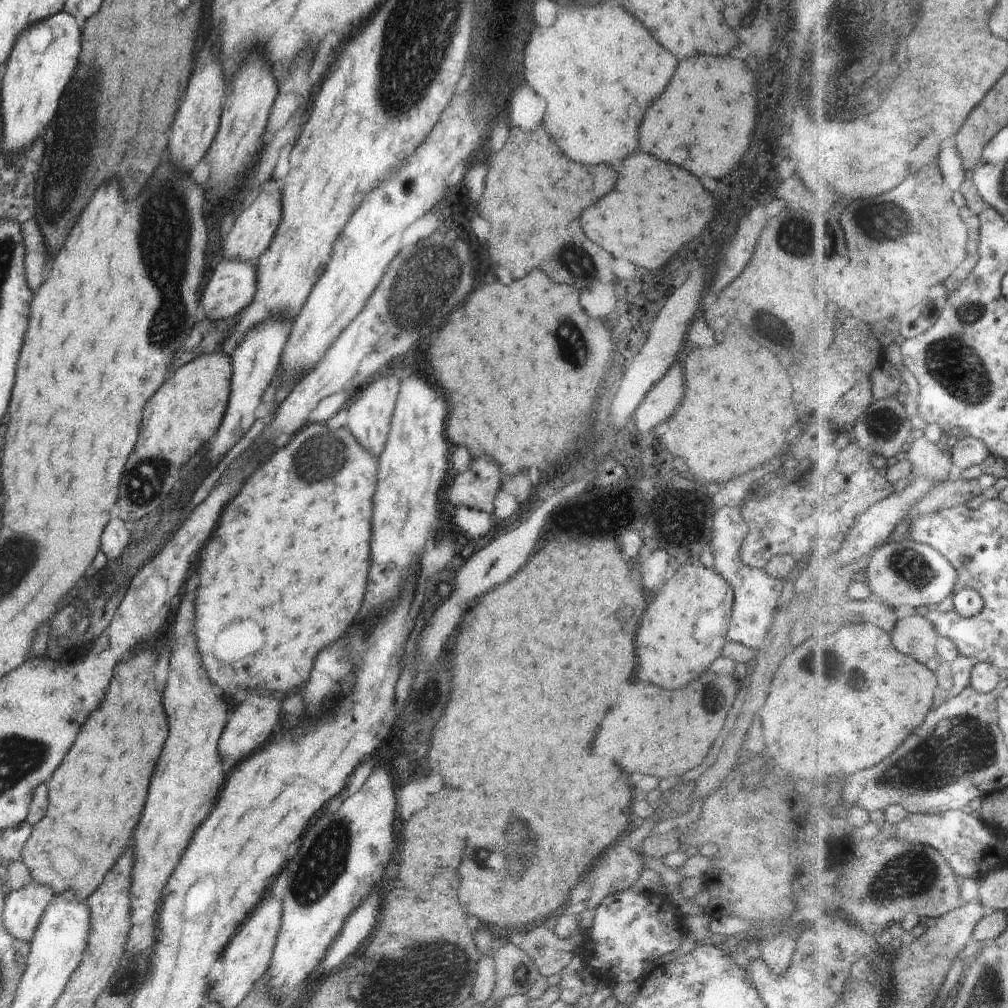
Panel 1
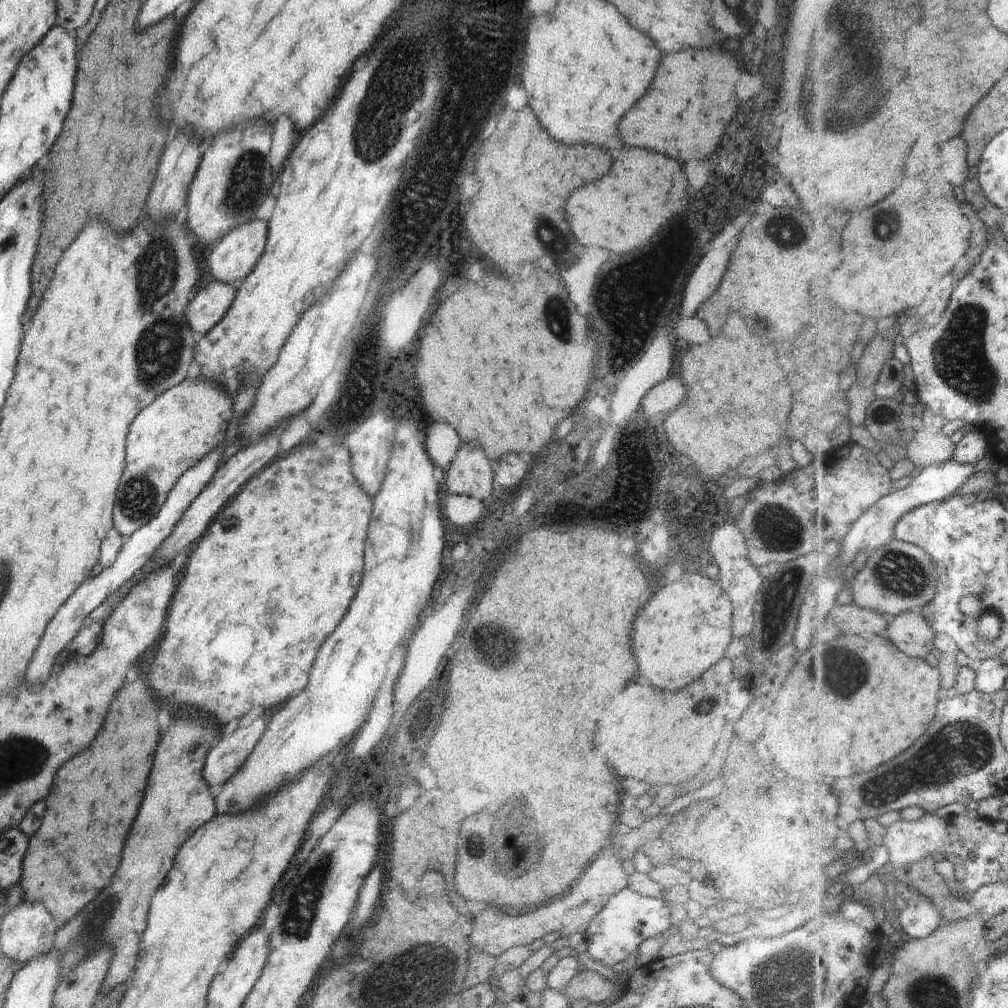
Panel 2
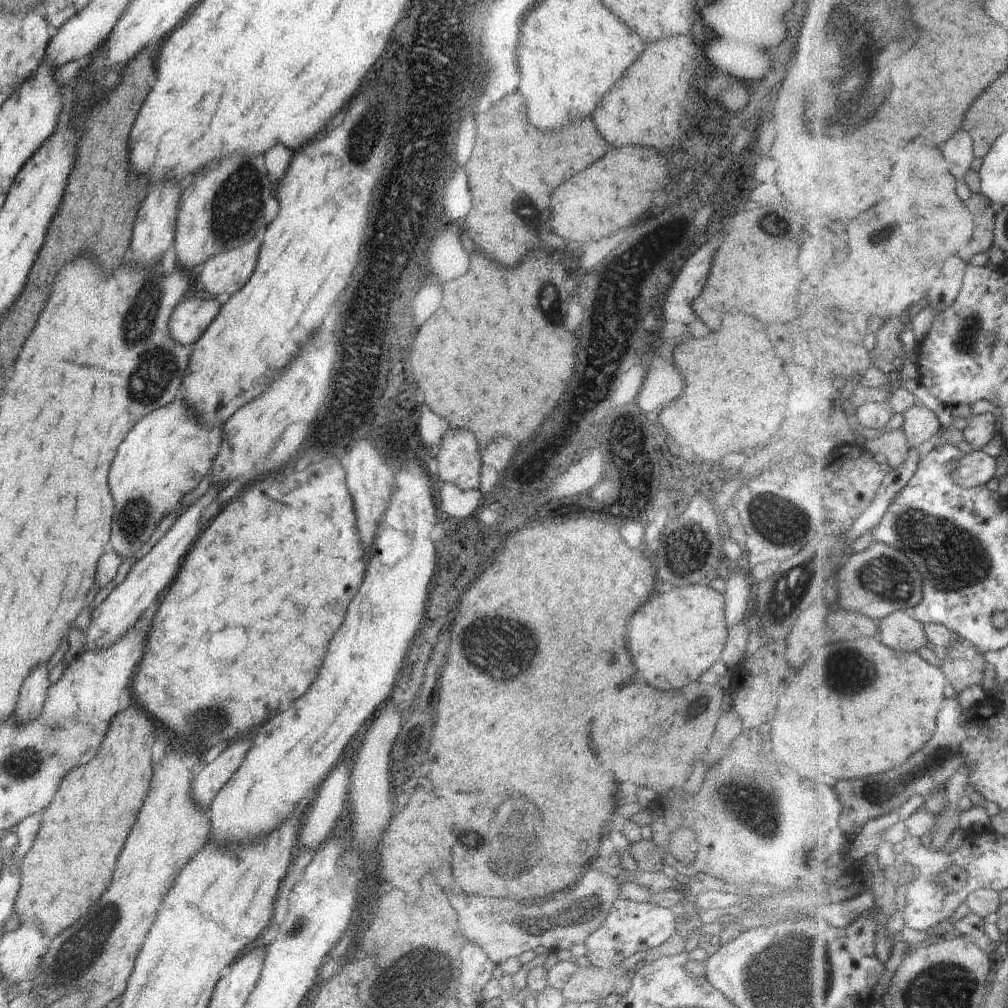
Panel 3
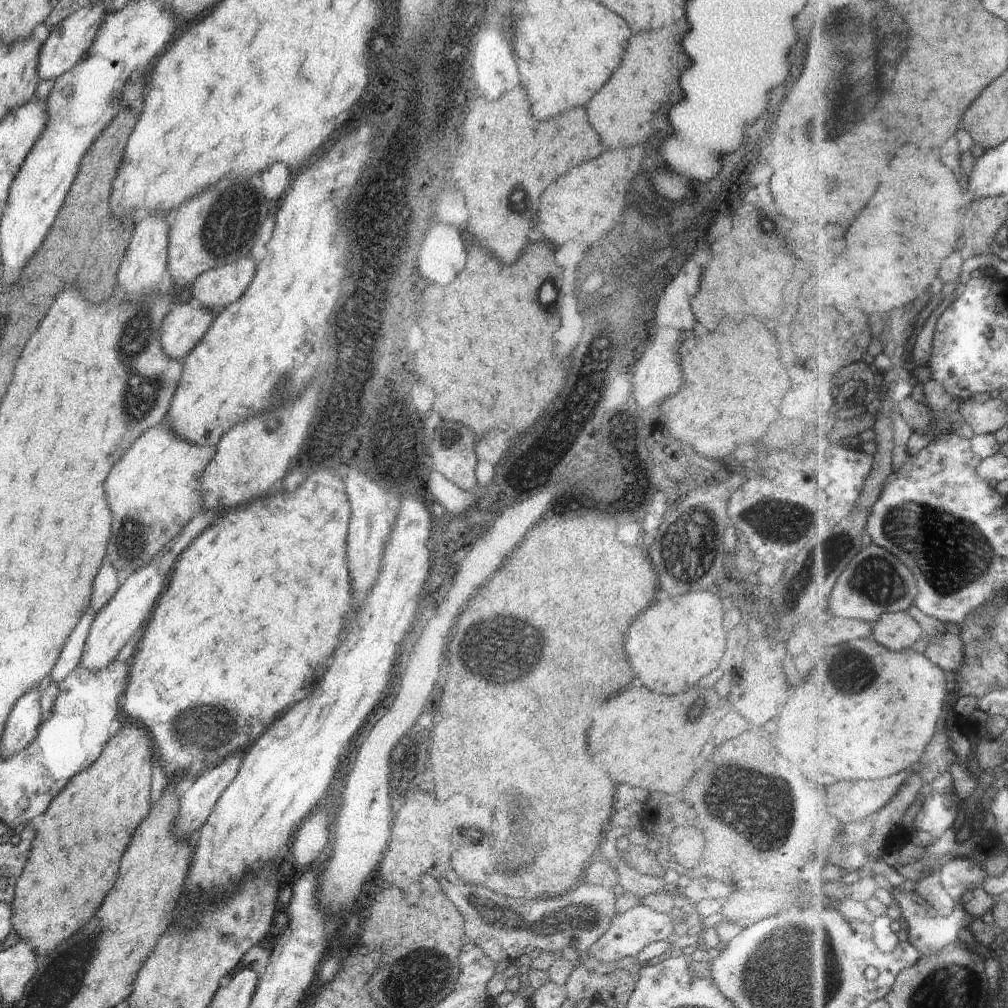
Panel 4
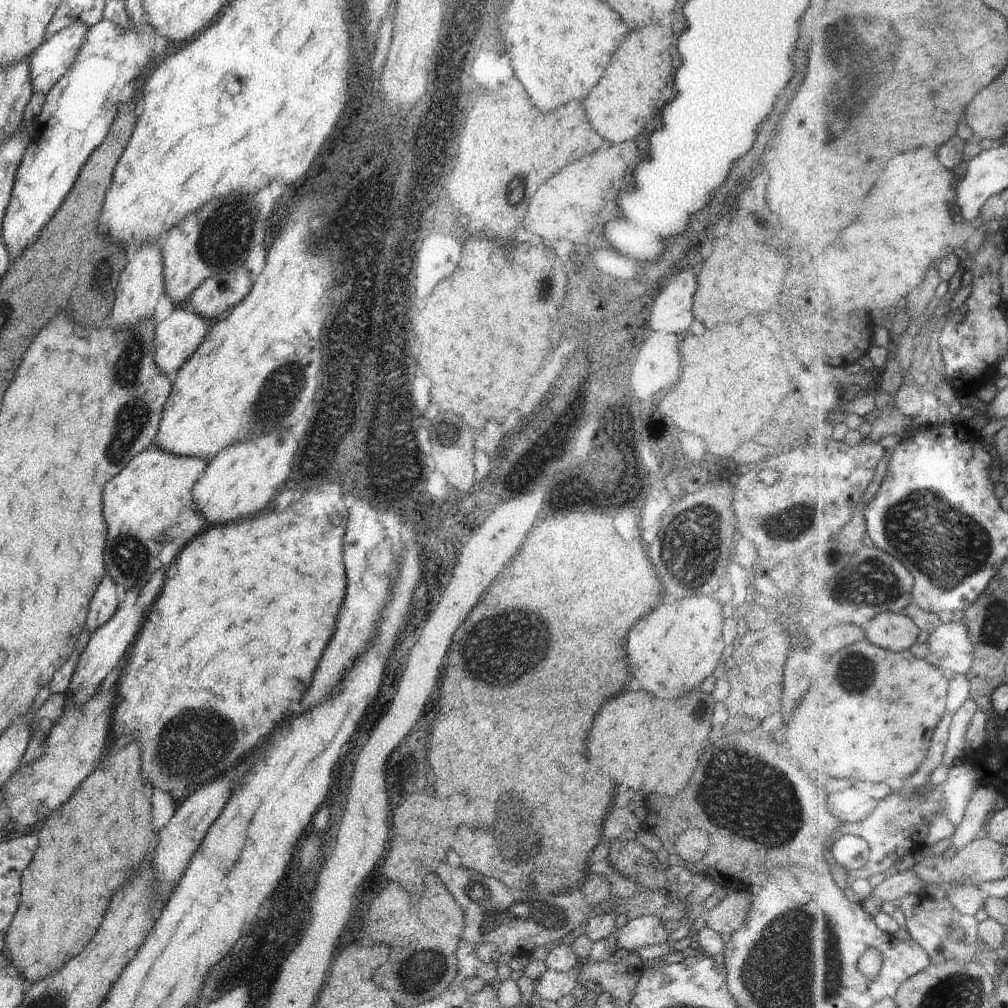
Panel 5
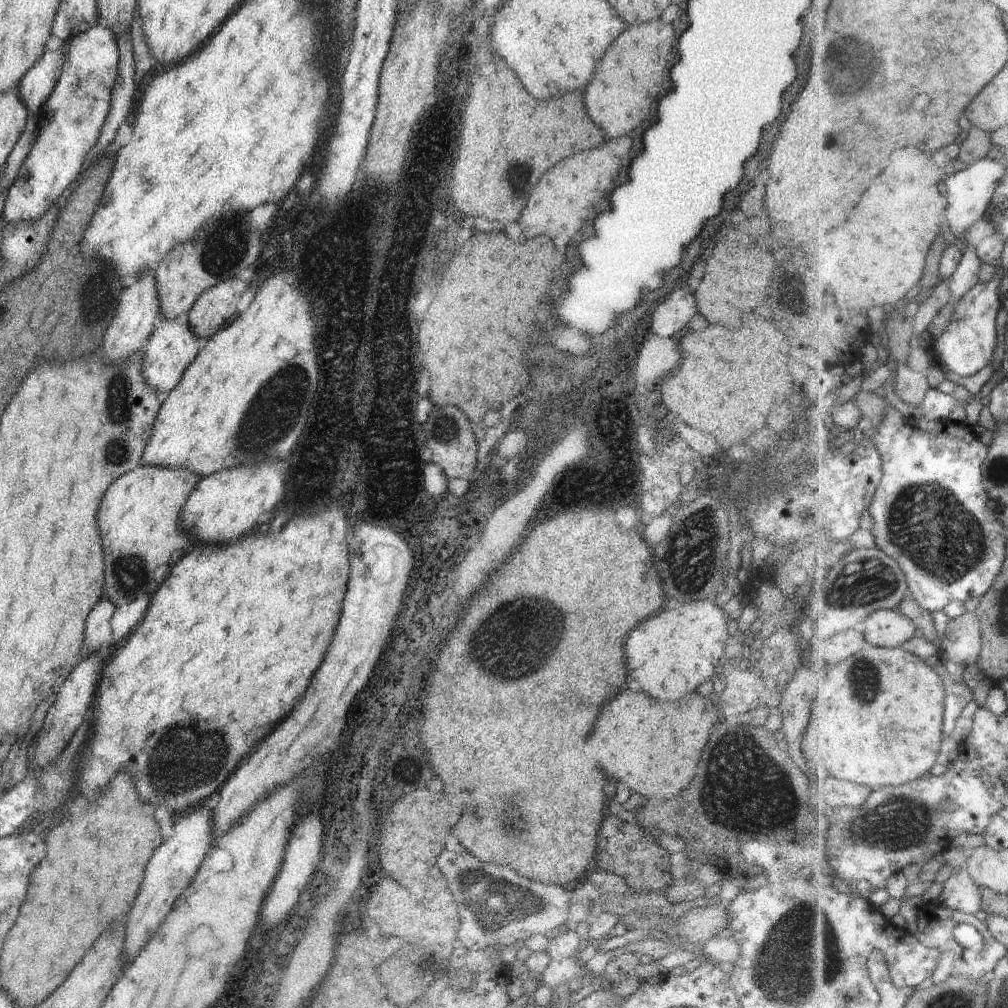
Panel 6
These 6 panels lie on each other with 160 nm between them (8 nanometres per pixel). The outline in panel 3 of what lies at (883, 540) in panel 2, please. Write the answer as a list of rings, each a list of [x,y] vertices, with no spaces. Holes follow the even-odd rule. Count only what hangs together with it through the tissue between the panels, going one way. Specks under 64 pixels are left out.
[[[983,451],[970,452],[958,464],[954,478],[966,489],[986,487],[998,472],[998,460]]]

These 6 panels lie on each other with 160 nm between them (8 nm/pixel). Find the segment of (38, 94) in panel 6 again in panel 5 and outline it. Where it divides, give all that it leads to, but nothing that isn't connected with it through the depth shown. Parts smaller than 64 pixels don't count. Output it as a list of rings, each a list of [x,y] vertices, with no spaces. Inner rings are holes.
[[[74,21],[60,29],[28,57],[29,77],[34,93],[46,94],[56,81],[68,72],[84,42],[88,27],[82,21]]]

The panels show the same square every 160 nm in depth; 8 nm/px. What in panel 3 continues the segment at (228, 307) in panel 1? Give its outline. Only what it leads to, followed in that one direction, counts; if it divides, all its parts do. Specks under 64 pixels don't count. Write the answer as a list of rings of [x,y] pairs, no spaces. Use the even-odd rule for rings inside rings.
[[[188,298],[181,301],[168,322],[172,340],[182,346],[193,345],[216,319],[220,306],[218,299]]]

